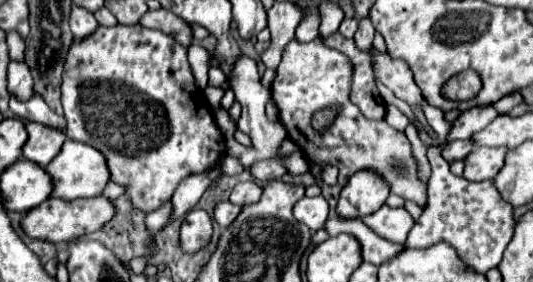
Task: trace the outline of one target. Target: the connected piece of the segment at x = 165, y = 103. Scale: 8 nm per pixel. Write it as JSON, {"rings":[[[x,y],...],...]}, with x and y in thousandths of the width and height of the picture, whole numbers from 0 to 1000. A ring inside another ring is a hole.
{"rings":[[[220,85],[212,99],[189,92],[163,142],[141,142],[126,199],[114,326],[126,489],[171,511],[197,553],[208,638],[235,660],[235,688],[257,745],[291,752],[321,709],[328,667],[347,631],[388,610],[426,539],[418,468],[358,262],[351,177],[310,113],[268,99],[265,85]]]}

